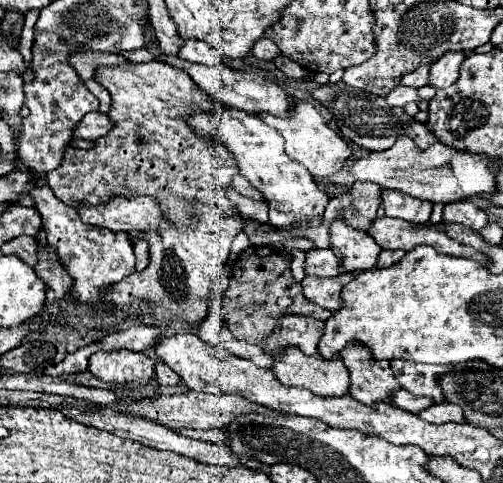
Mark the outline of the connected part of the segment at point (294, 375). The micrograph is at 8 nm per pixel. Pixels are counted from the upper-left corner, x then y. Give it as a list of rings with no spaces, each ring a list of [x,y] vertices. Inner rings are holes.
[[[288,348],[282,356],[274,356],[272,370],[284,386],[308,388],[318,396],[346,396],[350,390],[350,376],[342,358],[326,362],[320,356],[306,356],[298,348]]]

